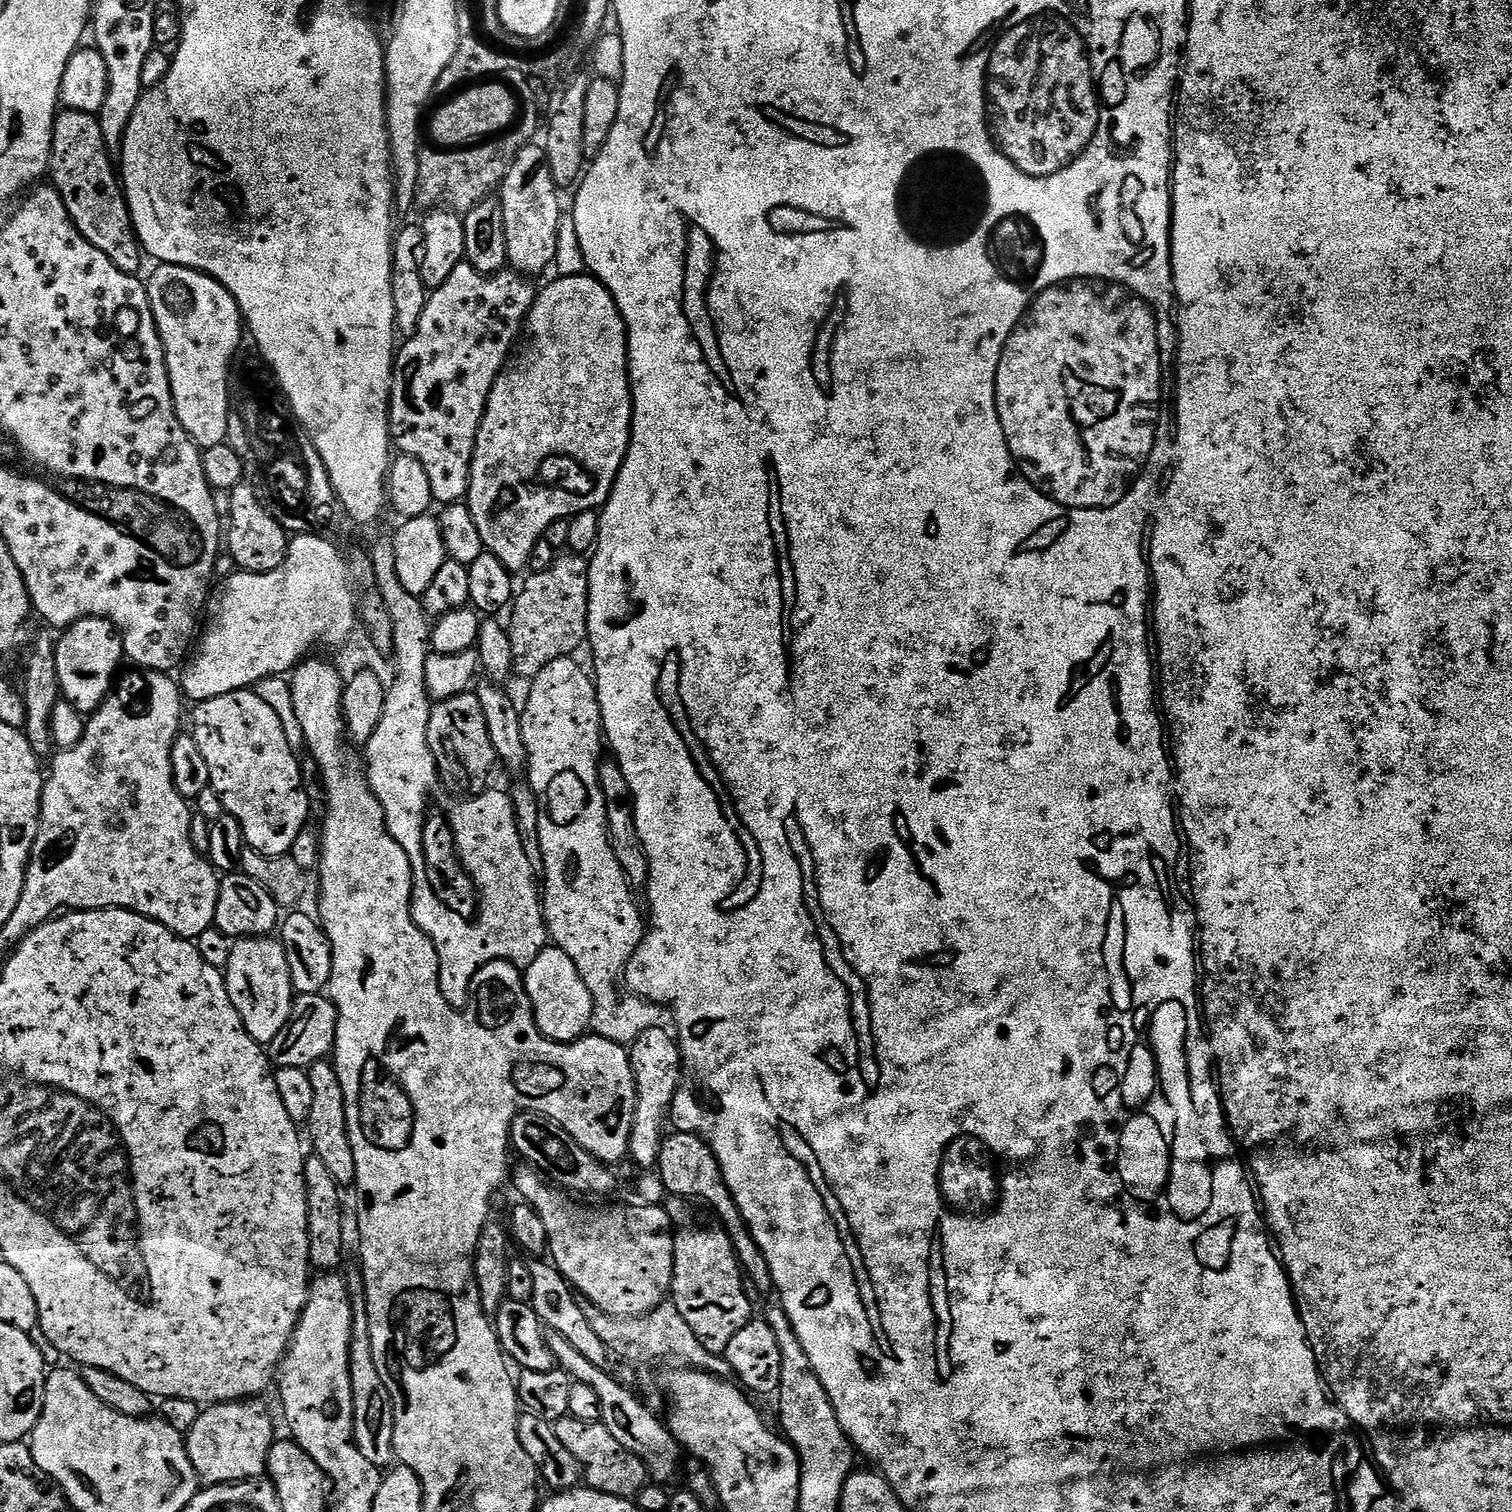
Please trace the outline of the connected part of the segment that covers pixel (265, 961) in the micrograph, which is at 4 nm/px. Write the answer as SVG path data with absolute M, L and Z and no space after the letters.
M267 936L240 938L233 943L228 967L223 969L224 985L234 1002L234 1010L244 1023L244 1029L257 1044L267 1046L286 1026L292 1013L294 989L286 954L279 939Z

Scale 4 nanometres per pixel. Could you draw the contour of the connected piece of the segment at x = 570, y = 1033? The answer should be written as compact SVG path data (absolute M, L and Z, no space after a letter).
M545 946L523 969L526 994L533 1006L537 1030L547 1040L558 1044L571 1044L580 1039L592 1026L592 999L578 966L570 962L570 954L555 946Z

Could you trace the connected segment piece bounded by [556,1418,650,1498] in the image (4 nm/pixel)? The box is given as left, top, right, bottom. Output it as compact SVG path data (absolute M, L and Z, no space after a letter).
M565 1418L559 1421L556 1437L560 1439L562 1446L572 1452L579 1464L587 1471L589 1468L593 1472L589 1480L587 1477L587 1487L611 1496L635 1498L649 1483L647 1463L637 1453L626 1450L626 1446L621 1446L614 1439L614 1434L610 1434L610 1430L606 1430L606 1426L602 1423Z

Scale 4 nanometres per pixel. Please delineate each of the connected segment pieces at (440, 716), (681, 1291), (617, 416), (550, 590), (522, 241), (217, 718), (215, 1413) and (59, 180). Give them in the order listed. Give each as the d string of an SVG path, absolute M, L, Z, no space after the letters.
M475 691L435 701L426 738L428 756L436 759L435 775L449 793L476 794L487 785L484 783L488 780L488 771L497 763L497 758L486 730L486 714L482 714L482 702L478 702Z
M672 1198L666 1211L674 1225L672 1241L672 1286L670 1300L678 1306L678 1314L686 1320L686 1326L699 1338L708 1352L727 1353L730 1338L753 1319L752 1304L744 1289L740 1261L727 1232L703 1228L692 1213L693 1206L687 1199Z
M591 274L584 276L564 276L561 280L552 280L545 288L536 293L534 306L528 312L528 318L522 329L523 339L518 347L509 355L508 363L498 374L494 386L488 395L484 420L476 435L476 445L470 466L470 486L466 503L474 518L474 526L478 526L478 534L482 534L485 549L502 562L509 572L519 574L528 568L531 551L544 531L556 520L568 520L580 512L591 512L603 509L609 494L620 473L622 462L626 458L628 443L632 437L632 383L628 380L628 331L626 322L610 294L610 290L600 280Z
M564 554L559 558L556 558L553 564L546 570L541 572L533 572L528 576L529 580L525 582L524 589L517 591L514 596L514 603L511 605L510 613L512 617L506 620L506 627L508 630L508 637L510 638L510 646L512 647L512 671L518 677L525 676L525 678L531 678L537 676L541 670L546 666L550 666L550 662L555 660L563 660L576 654L576 651L580 647L585 647L588 639L588 560L580 554Z
M539 143L528 144L514 158L498 189L502 226L506 230L506 254L511 271L536 278L556 260L560 248L560 196L550 174L548 159Z
M241 690L201 700L193 708L196 709L192 712L190 735L198 742L202 758L206 758L208 783L220 795L225 813L241 824L245 845L264 856L289 855L308 820L308 796L304 793L304 780L296 761L298 754L290 748L278 714L262 702L255 690Z
M233 1402L205 1407L194 1426L186 1433L188 1457L194 1466L199 1483L204 1486L239 1484L241 1480L254 1480L265 1475L268 1455L274 1443L272 1420L260 1402Z
M61 111L54 122L52 157L48 167L52 176L51 187L55 188L62 202L66 202L66 210L82 238L86 238L90 246L102 250L120 272L139 273L142 249L132 229L128 203L124 201L124 190L113 157L102 138L99 119L81 112Z

